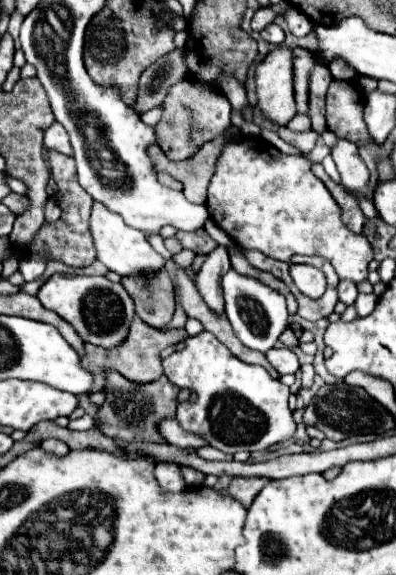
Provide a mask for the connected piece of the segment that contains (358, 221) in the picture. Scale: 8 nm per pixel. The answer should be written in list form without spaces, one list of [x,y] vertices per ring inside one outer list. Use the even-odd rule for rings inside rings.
[[[312,163],[312,171],[314,171],[314,175],[328,187],[330,195],[332,195],[334,201],[340,205],[340,211],[342,211],[342,223],[344,223],[352,233],[358,233],[358,235],[360,235],[366,219],[364,219],[364,215],[362,215],[362,211],[360,211],[356,199],[350,197],[348,193],[344,193],[344,191],[342,191],[342,185],[334,183],[334,181],[326,175],[326,171],[324,171],[322,165]]]

